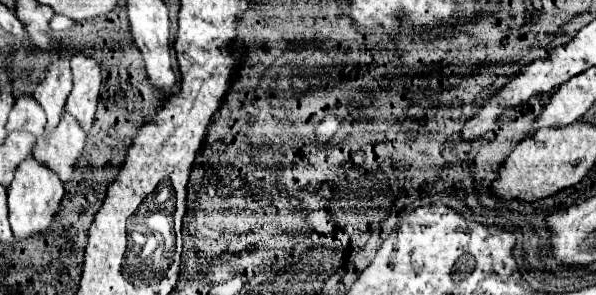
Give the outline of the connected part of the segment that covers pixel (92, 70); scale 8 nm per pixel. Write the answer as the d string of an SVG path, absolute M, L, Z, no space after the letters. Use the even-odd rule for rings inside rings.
M77 54L71 58L73 90L67 98L67 112L73 114L85 132L91 130L101 90L101 66L97 60Z

